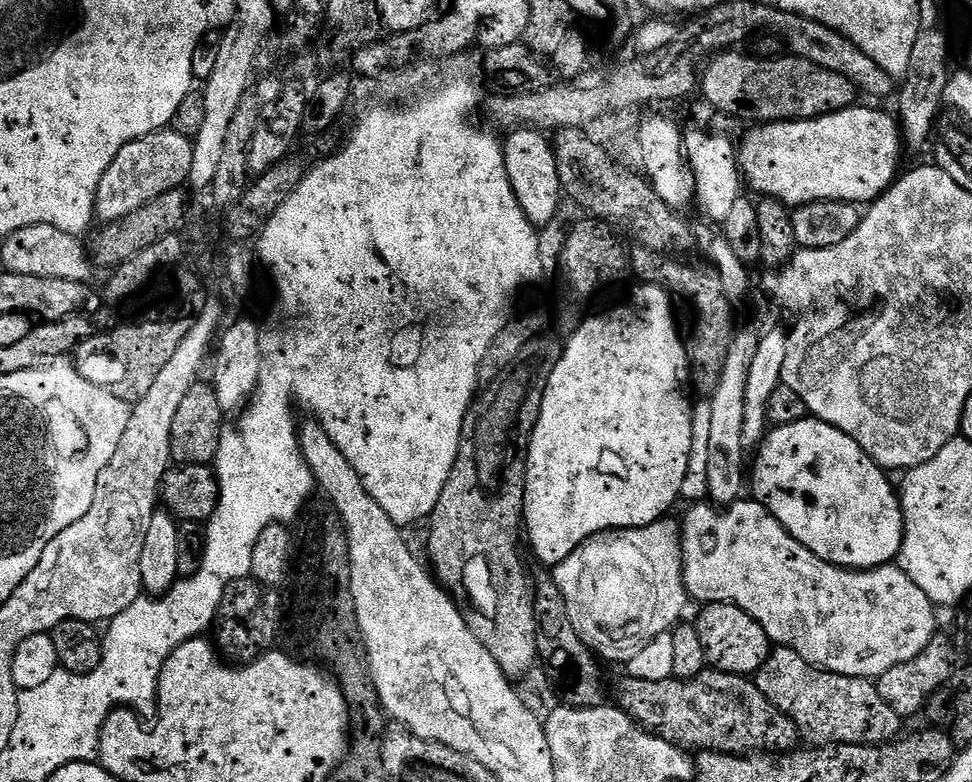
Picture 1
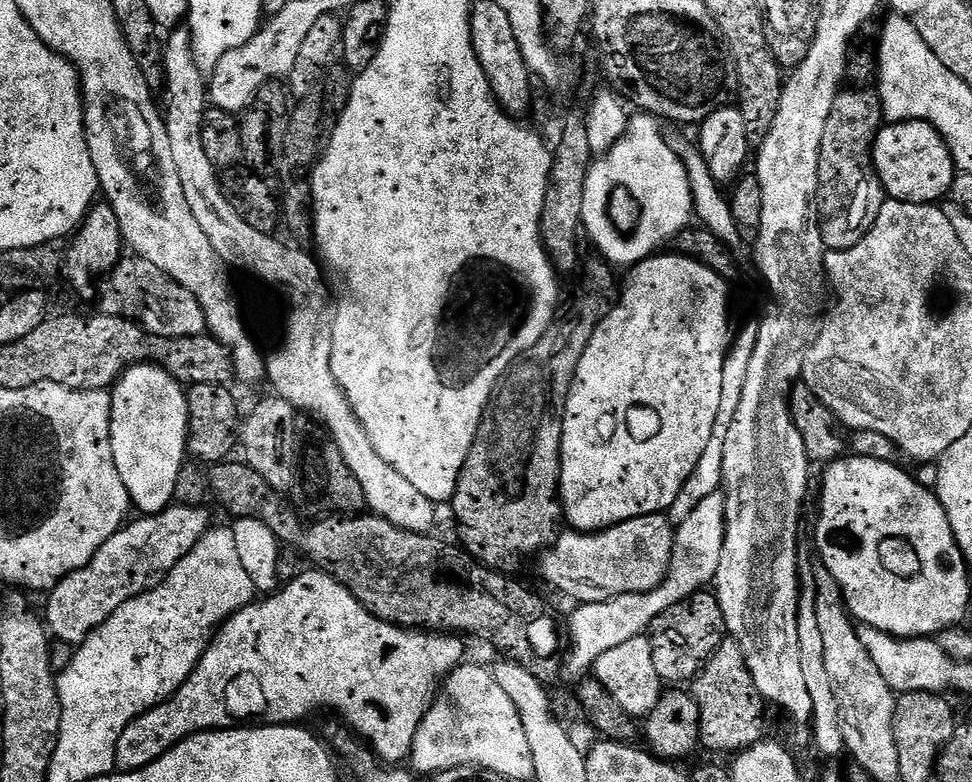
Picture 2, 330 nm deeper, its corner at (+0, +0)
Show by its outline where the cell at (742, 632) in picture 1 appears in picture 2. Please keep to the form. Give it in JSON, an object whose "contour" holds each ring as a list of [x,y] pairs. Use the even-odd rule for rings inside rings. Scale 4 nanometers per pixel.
{"contour":[[[701,590],[688,600],[670,606],[650,627],[654,670],[658,670],[661,681],[676,686],[685,680],[691,681],[704,663],[716,653],[716,647],[726,639],[722,606],[711,591]]]}

